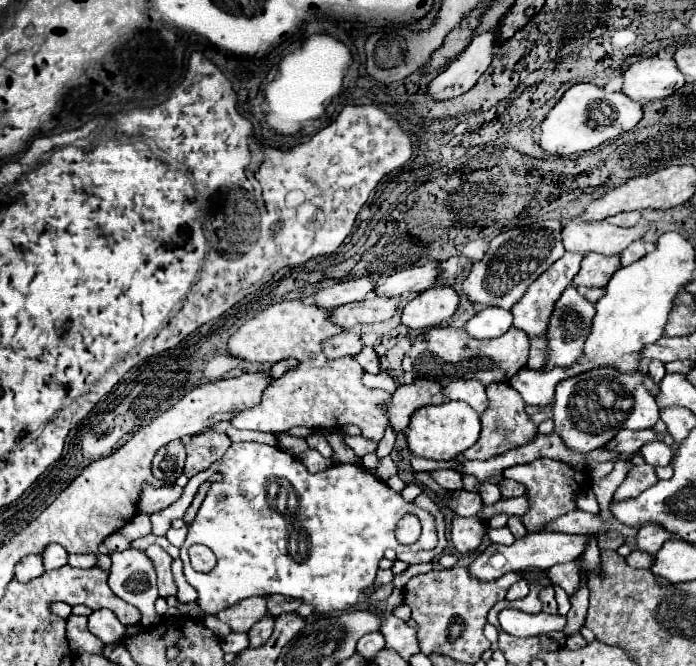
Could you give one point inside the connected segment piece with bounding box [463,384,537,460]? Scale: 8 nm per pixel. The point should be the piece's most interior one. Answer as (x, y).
(505, 427)

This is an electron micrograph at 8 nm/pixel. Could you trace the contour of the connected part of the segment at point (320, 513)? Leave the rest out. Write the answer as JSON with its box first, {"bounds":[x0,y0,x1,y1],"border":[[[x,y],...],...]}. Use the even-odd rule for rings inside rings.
{"bounds":[181,442,437,614],"border":[[[241,442],[233,444],[225,452],[219,472],[223,474],[223,482],[211,484],[195,520],[189,524],[187,540],[181,546],[183,574],[197,590],[199,598],[195,604],[205,614],[219,614],[239,600],[269,594],[303,598],[303,602],[315,606],[315,614],[345,610],[357,604],[361,588],[373,584],[387,548],[393,548],[395,552],[409,552],[431,550],[437,546],[435,522],[431,514],[405,502],[399,492],[393,492],[385,482],[377,480],[373,472],[359,464],[333,464],[323,472],[311,474],[299,458],[275,446]],[[405,514],[415,514],[423,528],[419,540],[409,546],[399,544],[395,538],[395,526]],[[293,520],[299,524],[297,532],[291,526]],[[191,544],[205,544],[215,552],[217,566],[211,572],[201,574],[191,568],[187,554]]]}

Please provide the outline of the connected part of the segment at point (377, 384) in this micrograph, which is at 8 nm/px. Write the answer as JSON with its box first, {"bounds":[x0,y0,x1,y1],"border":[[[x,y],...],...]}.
{"bounds":[363,372,397,394],"border":[[[381,372],[381,374],[377,374],[377,376],[363,374],[363,384],[365,384],[367,388],[381,388],[381,390],[387,390],[387,392],[391,392],[391,394],[397,390],[395,380],[393,380],[389,374],[385,374],[385,372]]]}

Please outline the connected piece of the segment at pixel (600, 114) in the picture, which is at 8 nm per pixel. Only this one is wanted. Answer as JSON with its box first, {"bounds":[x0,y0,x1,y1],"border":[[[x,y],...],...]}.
{"bounds":[537,84,643,154],"border":[[[573,84],[563,98],[551,108],[539,124],[537,142],[543,150],[561,154],[561,150],[593,150],[609,138],[627,132],[643,118],[641,104],[627,98],[623,92],[605,92],[595,84]]]}

